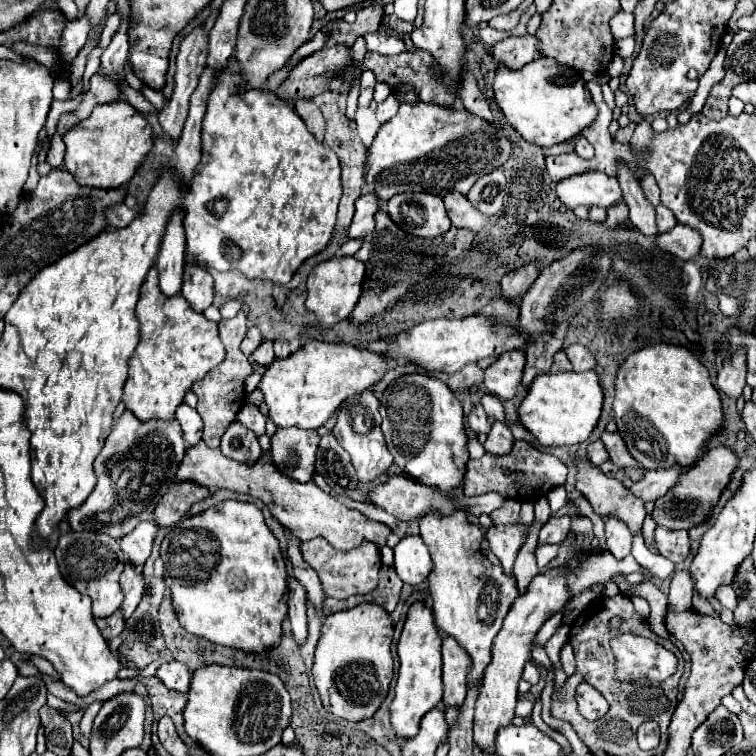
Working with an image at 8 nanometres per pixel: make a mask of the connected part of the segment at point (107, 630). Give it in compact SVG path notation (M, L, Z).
M116 611L108 619L96 619L96 625L98 625L102 637L106 641L110 641L112 637L116 637L124 631L124 615L122 615L122 611Z

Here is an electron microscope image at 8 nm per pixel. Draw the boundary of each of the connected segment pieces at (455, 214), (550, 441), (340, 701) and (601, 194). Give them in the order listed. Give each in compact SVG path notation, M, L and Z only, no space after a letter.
M452 191L452 195L446 195L444 205L454 227L468 227L474 233L478 233L488 223L488 217L480 215L480 211L476 211L476 207L472 207L472 203L468 203L468 199L458 191Z
M596 371L544 373L538 375L532 387L526 391L518 407L518 417L520 423L540 441L540 445L548 447L578 445L582 441L588 441L594 427L598 425L602 403L604 403L604 393Z
M360 603L354 609L338 611L324 619L312 675L322 705L332 715L346 721L362 721L376 713L392 681L392 635L392 619L384 607L376 603Z
M588 171L584 175L574 175L572 179L564 179L556 187L558 199L574 209L578 205L586 207L602 207L610 209L622 201L622 191L616 177L608 177L600 171Z

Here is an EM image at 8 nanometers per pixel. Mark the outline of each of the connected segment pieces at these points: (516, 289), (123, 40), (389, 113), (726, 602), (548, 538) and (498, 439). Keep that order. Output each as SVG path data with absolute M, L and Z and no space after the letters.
M536 263L532 265L526 265L526 267L520 267L508 275L504 275L502 279L502 295L510 301L518 301L526 291L528 291L528 285L532 285L538 277L538 267Z
M126 15L124 21L120 23L118 31L112 37L112 43L102 55L102 71L106 75L110 73L122 73L124 63L128 59L128 29L132 27L132 15Z
M390 95L388 99L384 99L382 103L378 103L378 107L376 107L376 119L380 121L380 123L386 123L386 121L390 121L396 113L398 113L398 99L394 97L394 95Z
M720 587L716 599L718 599L726 609L730 609L730 611L734 611L736 605L738 605L738 597L736 597L736 593L734 593L732 587Z
M560 517L560 519L550 519L542 529L538 537L538 545L548 545L548 543L560 543L566 539L570 531L570 517Z
M494 421L490 433L486 435L486 441L484 441L486 451L490 455L504 455L512 449L512 443L514 443L514 437L512 437L510 429L502 421Z

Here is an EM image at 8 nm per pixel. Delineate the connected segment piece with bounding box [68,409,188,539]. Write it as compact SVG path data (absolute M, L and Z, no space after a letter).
M124 411L112 425L110 435L94 461L98 483L90 497L68 513L70 527L74 531L104 531L116 539L128 535L138 523L152 519L156 505L168 491L176 477L176 471L184 459L186 443L182 439L180 425L164 419L152 419L148 423L138 421L132 411Z

